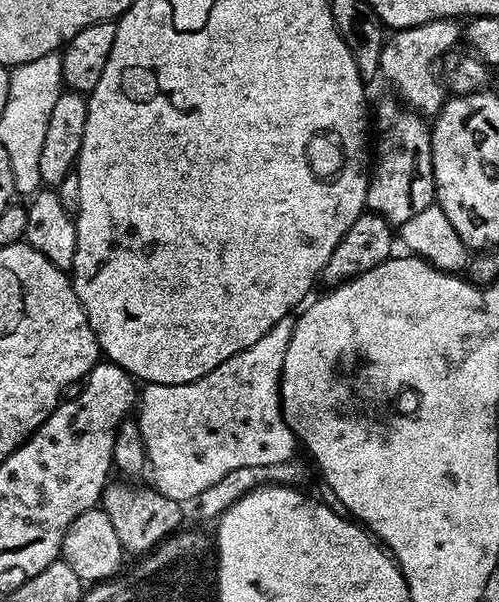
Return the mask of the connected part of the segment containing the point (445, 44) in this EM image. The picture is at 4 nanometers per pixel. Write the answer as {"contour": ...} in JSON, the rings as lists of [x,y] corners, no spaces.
{"contour":[[[436,18],[434,22],[399,30],[386,37],[385,47],[381,49],[380,77],[393,82],[394,88],[397,89],[396,97],[418,115],[436,115],[447,97],[437,65],[440,58],[454,49],[462,37],[462,27],[457,25],[456,21],[448,18]]]}

